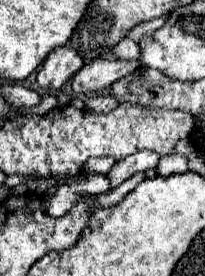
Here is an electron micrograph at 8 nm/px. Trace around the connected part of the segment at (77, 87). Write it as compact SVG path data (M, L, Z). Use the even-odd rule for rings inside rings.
M94 58L86 62L70 80L72 90L76 94L100 92L108 90L116 80L130 74L138 68L138 62L122 62L122 60L108 60L108 58Z

